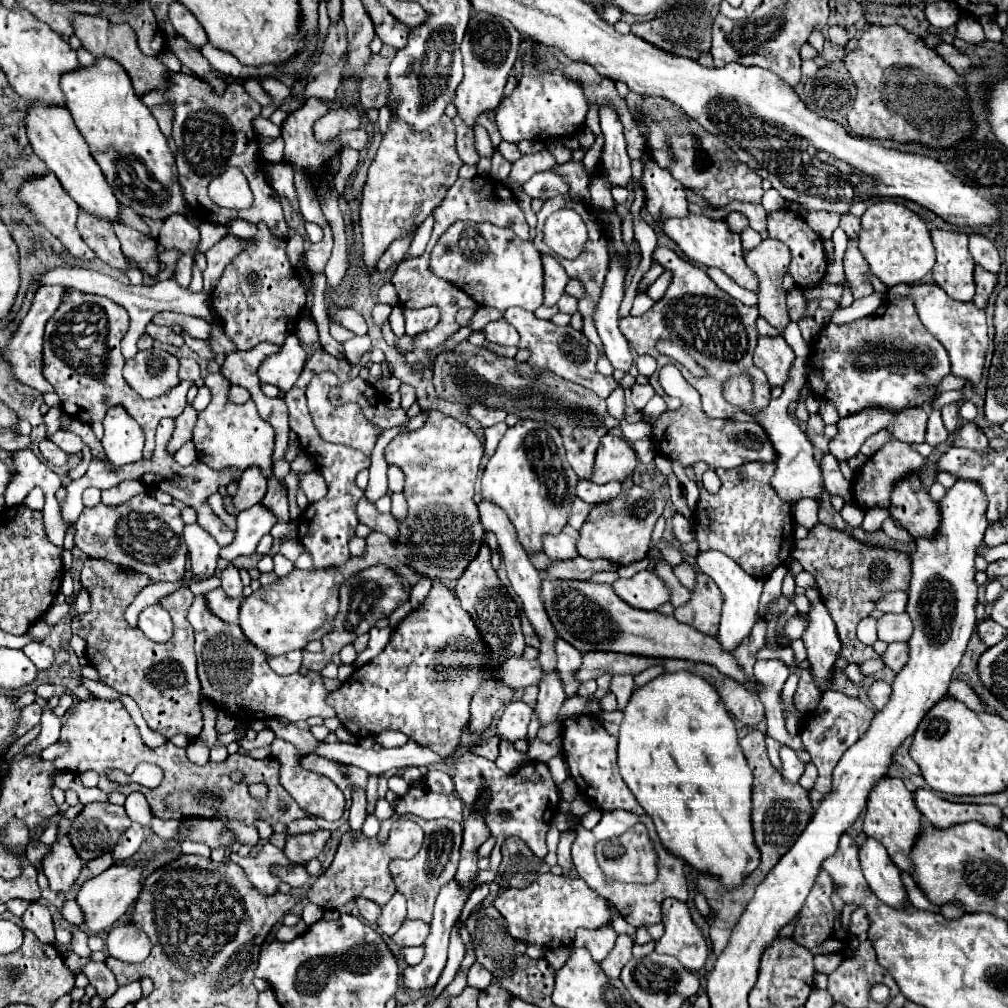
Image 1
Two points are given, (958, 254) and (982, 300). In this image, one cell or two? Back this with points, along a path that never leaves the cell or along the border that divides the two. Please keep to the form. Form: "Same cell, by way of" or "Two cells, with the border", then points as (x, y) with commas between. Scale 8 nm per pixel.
Two cells, with the border (972, 301), (975, 294), (975, 282), (973, 277), (975, 265)

